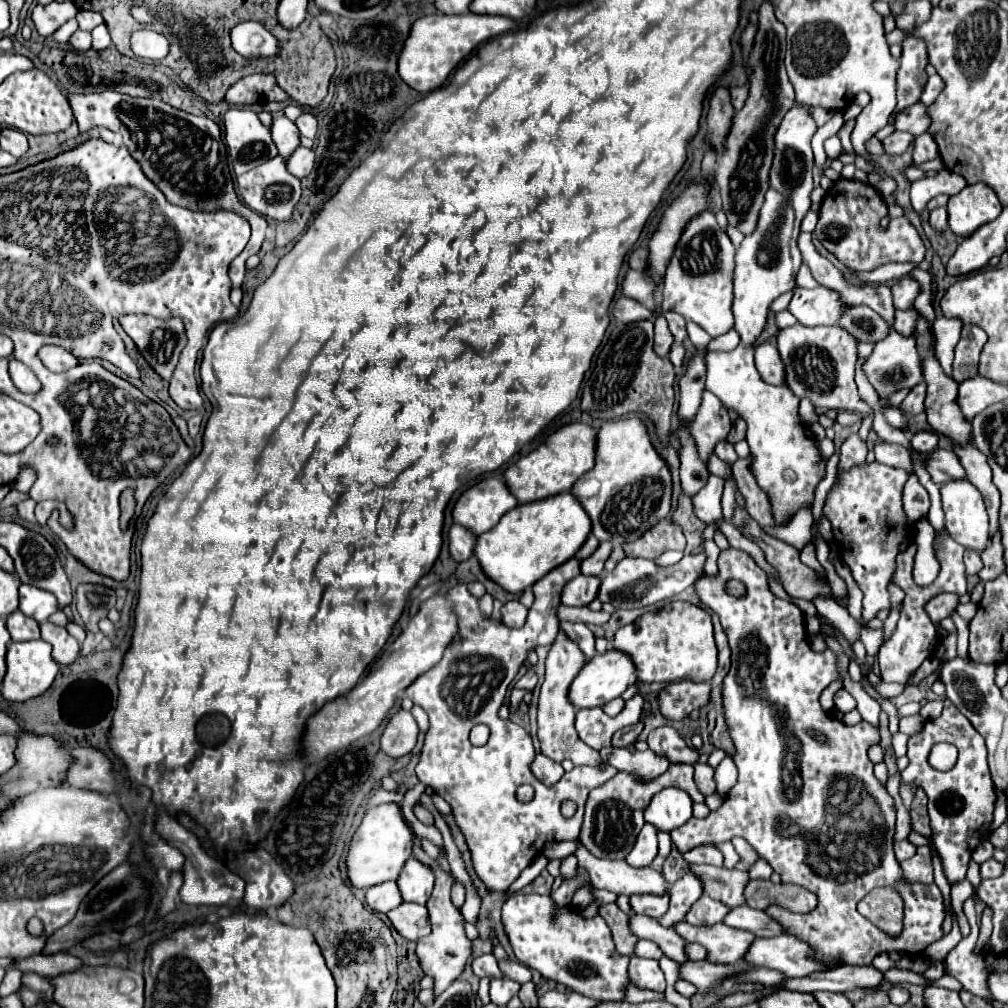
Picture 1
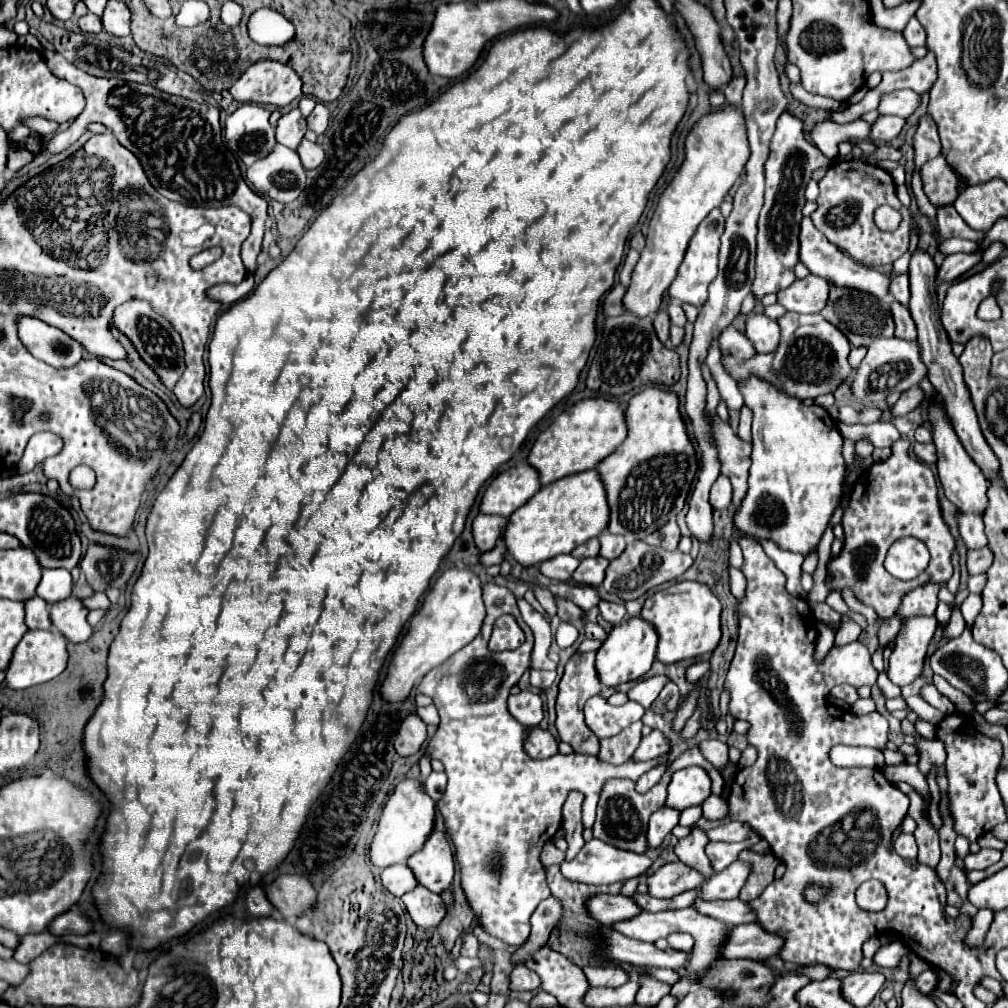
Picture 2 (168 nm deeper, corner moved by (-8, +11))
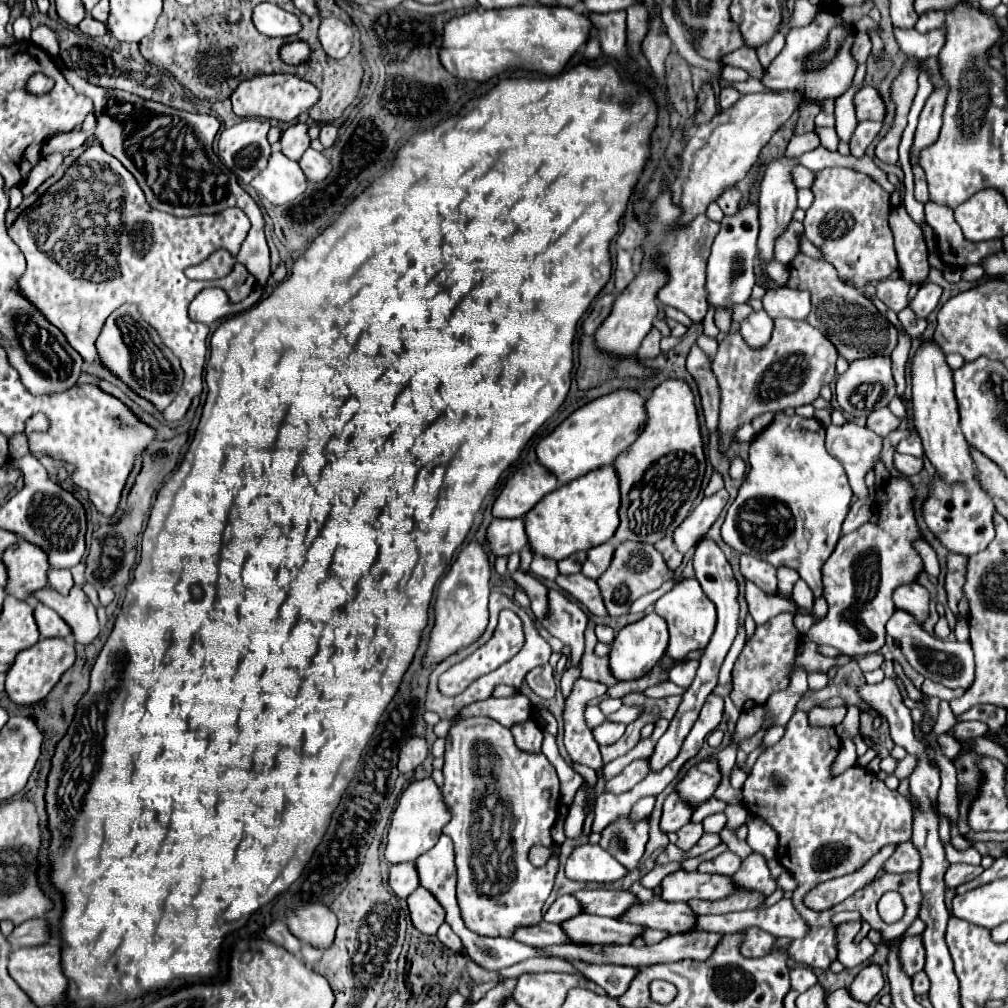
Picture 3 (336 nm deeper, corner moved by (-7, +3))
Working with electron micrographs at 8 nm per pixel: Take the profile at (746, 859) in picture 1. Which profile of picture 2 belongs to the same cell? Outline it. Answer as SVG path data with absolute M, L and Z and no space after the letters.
M728 822L728 824L720 824L712 830L706 832L708 840L712 842L742 842L746 840L750 832L750 826L748 824L742 824L742 822Z

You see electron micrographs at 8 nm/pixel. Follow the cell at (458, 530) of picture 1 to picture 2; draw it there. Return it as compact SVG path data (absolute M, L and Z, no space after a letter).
M478 514L472 524L474 542L480 548L480 552L488 552L496 546L496 542L502 538L506 528L506 518L502 516L490 516L490 514Z

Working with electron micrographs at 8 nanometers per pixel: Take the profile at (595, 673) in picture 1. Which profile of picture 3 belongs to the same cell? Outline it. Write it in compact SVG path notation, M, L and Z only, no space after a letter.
M655 612L647 614L645 618L633 622L633 624L627 624L623 630L619 630L619 634L615 636L615 640L611 644L609 668L611 668L613 678L617 682L627 682L627 680L637 680L637 678L645 676L659 662L659 658L665 654L667 640L669 640L667 624Z

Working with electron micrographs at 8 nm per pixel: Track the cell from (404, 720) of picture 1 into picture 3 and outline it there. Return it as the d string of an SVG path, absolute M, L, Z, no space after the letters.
M415 736L405 742L399 754L399 772L413 772L427 758L427 742L423 736Z

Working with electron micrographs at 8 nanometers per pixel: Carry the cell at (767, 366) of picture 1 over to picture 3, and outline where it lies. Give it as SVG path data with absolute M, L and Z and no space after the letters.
M763 310L753 312L749 318L741 322L741 336L753 350L761 350L771 340L771 332L773 332L773 320Z

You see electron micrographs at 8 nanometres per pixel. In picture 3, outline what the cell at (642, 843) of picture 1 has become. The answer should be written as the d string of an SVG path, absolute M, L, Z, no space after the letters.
M671 792L667 798L665 798L665 804L663 804L663 816L661 816L661 832L669 834L669 832L679 832L679 828L683 828L683 824L689 822L691 818L691 812L693 808L683 804L675 792Z

